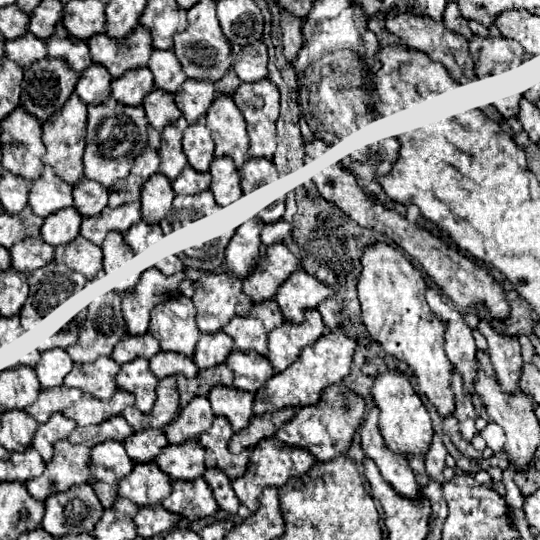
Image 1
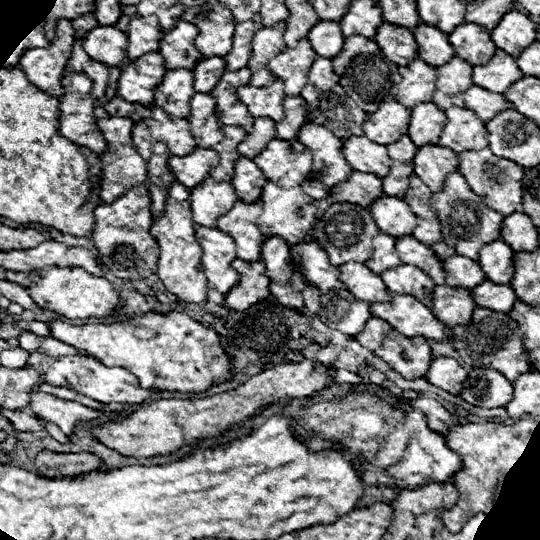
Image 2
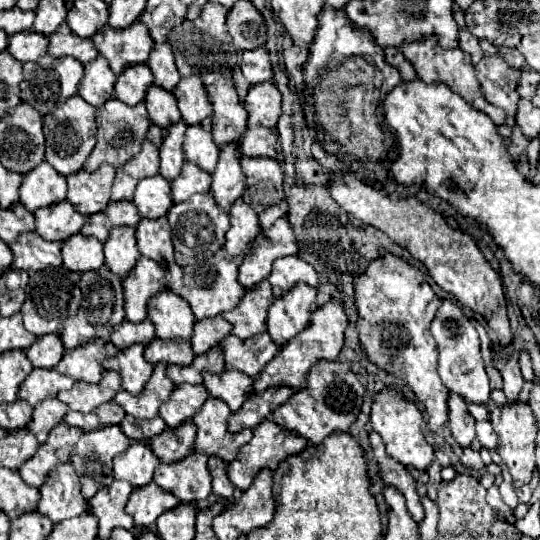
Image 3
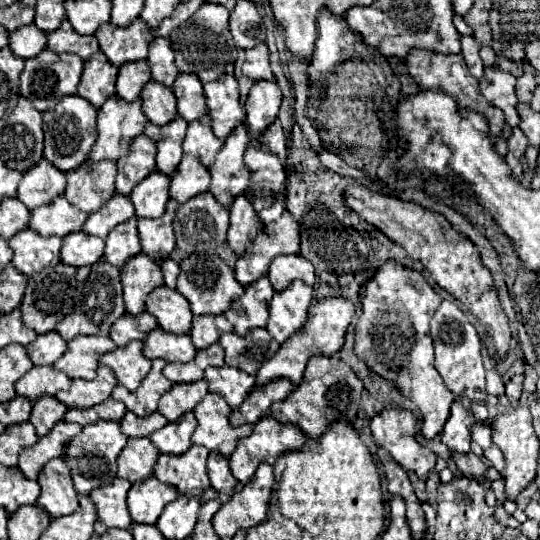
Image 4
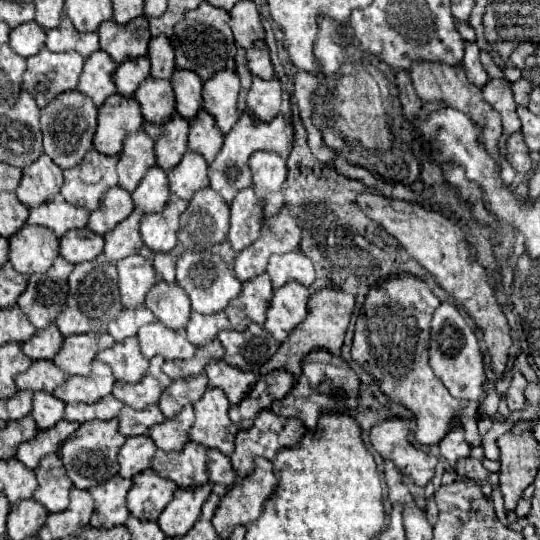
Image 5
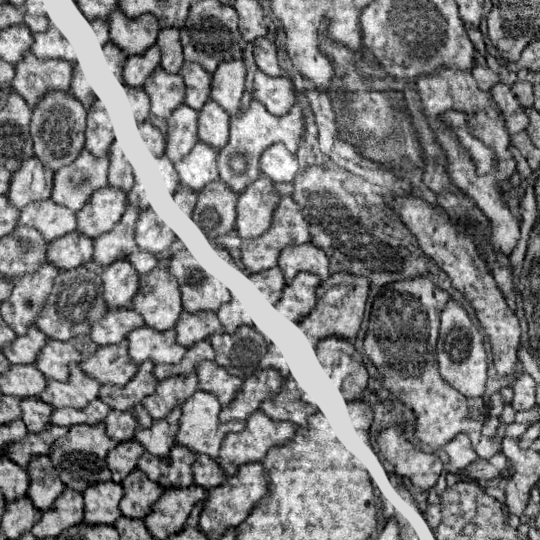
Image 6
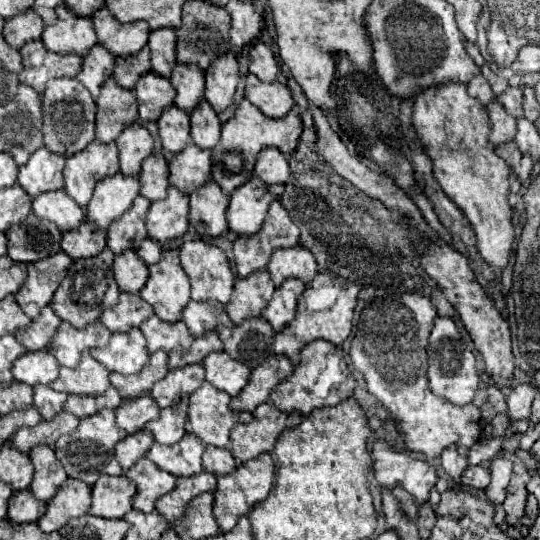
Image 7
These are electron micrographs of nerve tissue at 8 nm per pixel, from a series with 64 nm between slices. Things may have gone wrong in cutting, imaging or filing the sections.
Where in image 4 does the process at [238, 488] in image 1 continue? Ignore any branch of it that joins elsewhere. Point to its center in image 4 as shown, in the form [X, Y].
[269, 439]

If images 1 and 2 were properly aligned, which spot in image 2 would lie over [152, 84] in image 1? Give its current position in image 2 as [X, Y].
[486, 278]

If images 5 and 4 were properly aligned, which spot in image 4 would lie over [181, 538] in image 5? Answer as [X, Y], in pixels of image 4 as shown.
[181, 538]

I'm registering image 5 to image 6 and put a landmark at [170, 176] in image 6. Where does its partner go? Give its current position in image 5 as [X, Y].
[162, 181]

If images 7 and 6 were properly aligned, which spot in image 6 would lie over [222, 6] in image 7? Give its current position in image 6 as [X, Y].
[229, 2]

